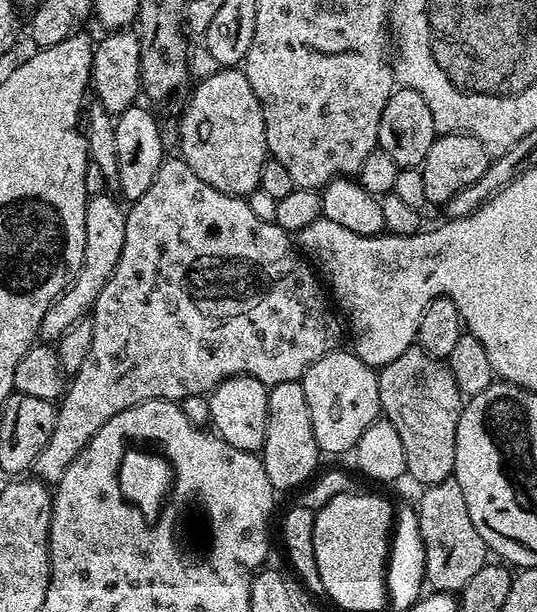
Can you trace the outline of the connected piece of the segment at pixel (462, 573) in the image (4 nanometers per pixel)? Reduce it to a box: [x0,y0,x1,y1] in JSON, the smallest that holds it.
[416,477,488,593]

